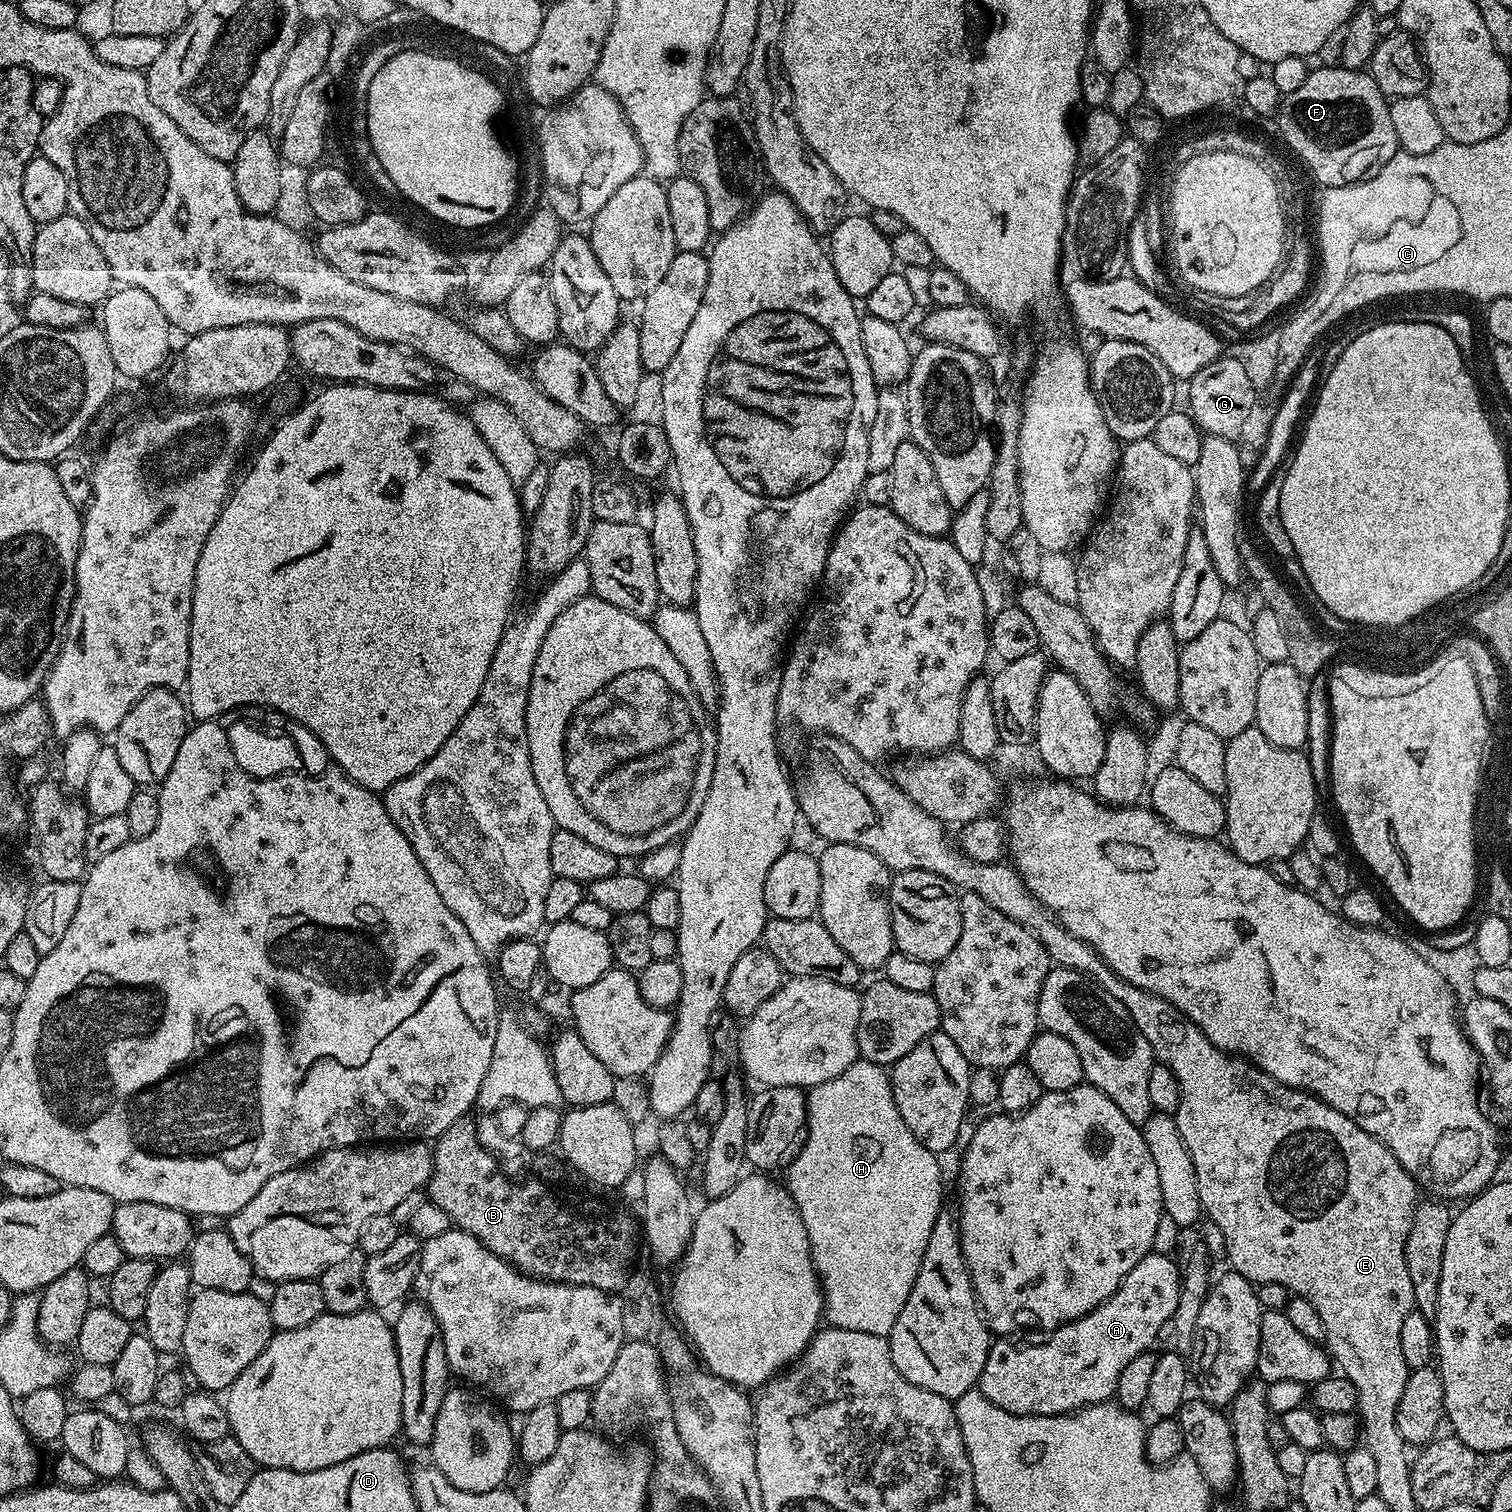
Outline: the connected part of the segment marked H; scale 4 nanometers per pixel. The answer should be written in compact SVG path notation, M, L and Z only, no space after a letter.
M857 1058L853 1064L846 1066L838 1078L830 1078L830 1082L822 1082L814 1086L807 1093L808 1097L808 1123L806 1135L798 1151L792 1157L792 1163L787 1165L788 1180L786 1187L788 1193L794 1198L798 1206L798 1214L806 1226L806 1234L810 1238L812 1247L812 1265L816 1268L816 1274L820 1278L820 1286L824 1293L824 1310L826 1320L831 1327L859 1330L863 1333L878 1334L887 1337L892 1332L898 1316L909 1297L910 1290L917 1280L917 1272L920 1269L922 1258L926 1254L926 1245L930 1242L930 1230L934 1230L934 1222L942 1210L940 1204L944 1200L944 1180L940 1177L940 1164L937 1157L914 1138L914 1134L906 1126L898 1106L894 1102L892 1082L885 1065L875 1064L863 1058Z

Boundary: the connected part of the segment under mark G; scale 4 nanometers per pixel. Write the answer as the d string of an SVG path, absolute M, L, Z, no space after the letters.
M1229 354L1221 355L1219 360L1210 362L1210 366L1202 366L1198 374L1187 381L1187 411L1201 433L1218 438L1226 438L1233 442L1239 441L1244 435L1246 418L1249 417L1255 400L1254 389L1250 386L1249 375L1240 360Z

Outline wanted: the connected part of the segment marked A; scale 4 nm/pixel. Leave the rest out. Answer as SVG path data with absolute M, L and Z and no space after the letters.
M1149 1254L1126 1274L1120 1283L1120 1289L1106 1302L1102 1302L1088 1316L1081 1320L1071 1320L1051 1333L1048 1344L1024 1344L1019 1348L1011 1339L1000 1338L988 1351L986 1366L978 1390L994 1406L1006 1410L1012 1416L1062 1416L1079 1412L1091 1404L1102 1404L1111 1401L1116 1395L1118 1378L1126 1365L1138 1354L1149 1351L1158 1340L1158 1330L1162 1322L1173 1319L1180 1301L1180 1271L1176 1268L1175 1259L1168 1254Z

